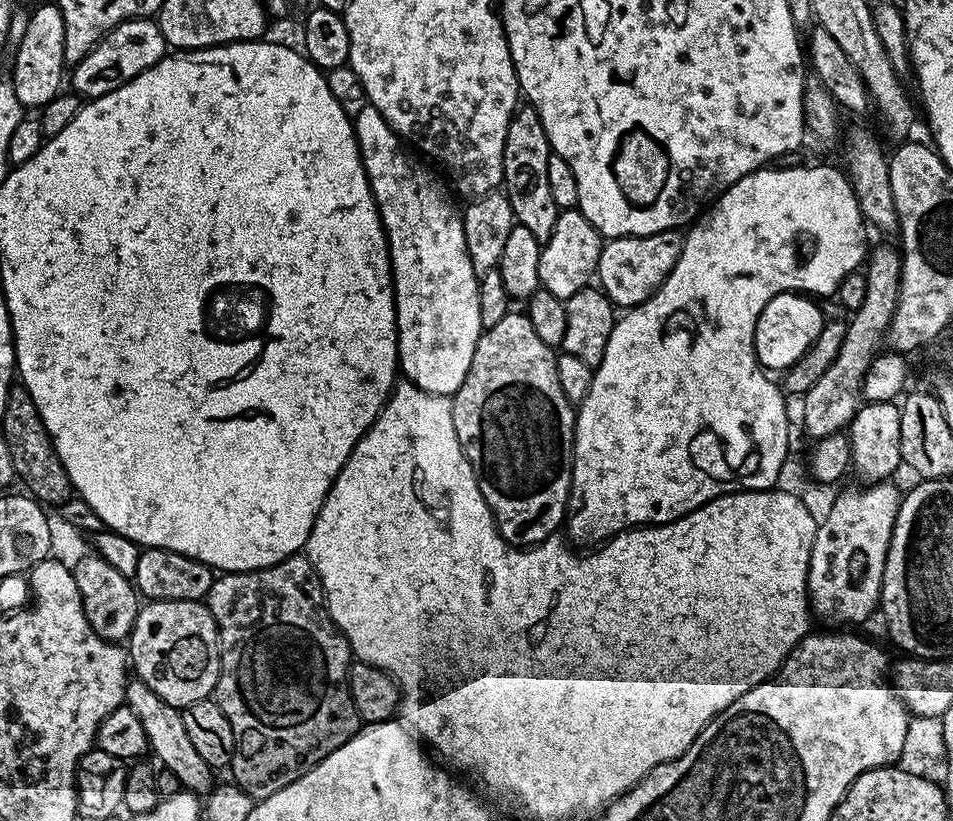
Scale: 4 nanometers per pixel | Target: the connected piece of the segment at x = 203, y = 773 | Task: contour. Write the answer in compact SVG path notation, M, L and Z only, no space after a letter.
M138 678L128 681L128 689L124 695L126 706L138 714L142 726L146 730L148 746L151 755L156 755L164 763L164 768L177 780L181 789L197 794L208 794L214 787L214 769L202 759L202 754L190 742L190 737L186 735L186 722L182 722L181 709L175 708L173 704L167 704L146 682Z

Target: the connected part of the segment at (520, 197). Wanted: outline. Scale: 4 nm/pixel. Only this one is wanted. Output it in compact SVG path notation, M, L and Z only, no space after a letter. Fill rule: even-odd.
M530 106L517 107L506 130L502 191L510 202L513 217L541 242L554 234L554 222L558 222L562 211L550 194L550 181L546 174L546 162L552 155L552 147L548 145L546 130L540 124L538 114Z

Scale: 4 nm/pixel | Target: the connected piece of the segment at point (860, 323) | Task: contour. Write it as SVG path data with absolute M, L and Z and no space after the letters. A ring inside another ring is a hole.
M880 243L884 244L878 245L873 252L871 249L867 253L866 263L862 268L864 277L866 278L866 298L862 298L862 306L858 306L858 310L851 313L850 319L848 320L848 329L842 338L842 346L838 350L834 362L830 362L826 374L822 374L822 378L818 378L818 382L814 382L814 386L810 386L810 390L803 393L804 428L812 435L812 438L832 436L835 432L844 432L848 425L852 423L856 409L862 403L860 386L864 381L864 375L870 366L870 362L881 351L882 345L885 343L888 335L888 327L894 318L894 310L900 297L900 261L902 256L895 247L892 249L888 245L891 243Z

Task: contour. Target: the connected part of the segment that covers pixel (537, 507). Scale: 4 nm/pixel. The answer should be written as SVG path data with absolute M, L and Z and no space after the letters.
M510 310L498 326L490 326L483 329L480 334L480 341L474 350L474 358L470 362L470 370L466 370L466 378L462 386L451 397L452 417L454 418L454 434L458 434L458 442L470 462L470 466L476 475L478 490L482 490L482 498L492 511L492 517L496 520L496 528L502 534L502 538L507 544L513 546L535 546L543 544L545 540L553 535L556 527L563 525L568 511L568 495L572 485L572 437L576 435L576 412L574 404L568 401L568 396L564 393L564 388L560 385L560 372L556 369L556 355L553 349L538 338L538 333L534 326L530 326L530 318L523 311L516 312Z

